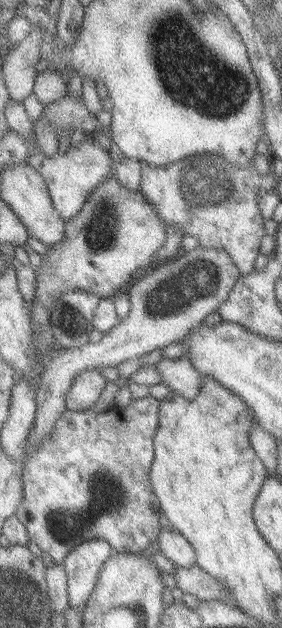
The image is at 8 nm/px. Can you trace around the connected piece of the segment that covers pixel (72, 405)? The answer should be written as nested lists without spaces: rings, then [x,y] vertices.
[[[90,368],[75,373],[64,392],[64,407],[70,411],[84,411],[93,407],[107,381],[98,369]]]

